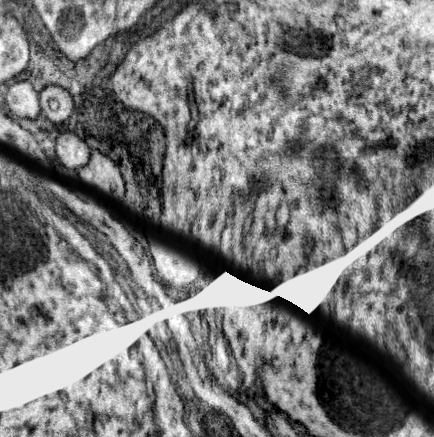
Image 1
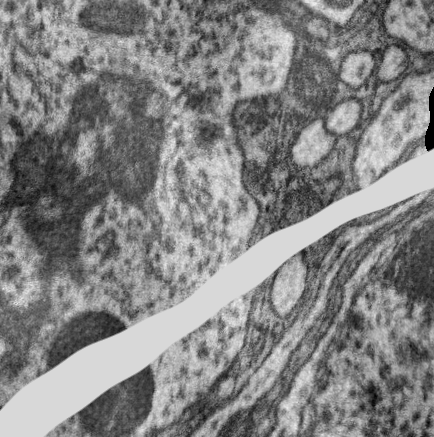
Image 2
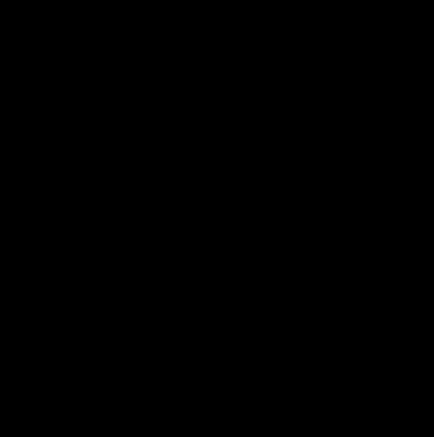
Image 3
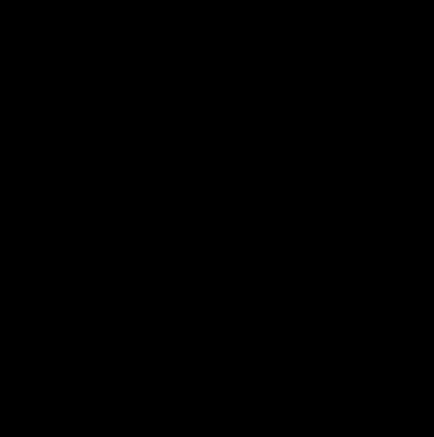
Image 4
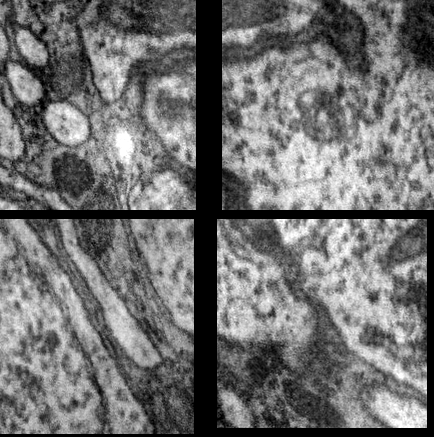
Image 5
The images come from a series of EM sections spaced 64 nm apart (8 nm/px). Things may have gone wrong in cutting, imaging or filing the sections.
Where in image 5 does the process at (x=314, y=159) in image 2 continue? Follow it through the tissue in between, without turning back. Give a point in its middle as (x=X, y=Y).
(x=68, y=124)

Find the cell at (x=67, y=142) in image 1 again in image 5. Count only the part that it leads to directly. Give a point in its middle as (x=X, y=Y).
(x=30, y=92)

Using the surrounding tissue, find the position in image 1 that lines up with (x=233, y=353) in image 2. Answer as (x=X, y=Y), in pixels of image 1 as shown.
(x=228, y=331)

